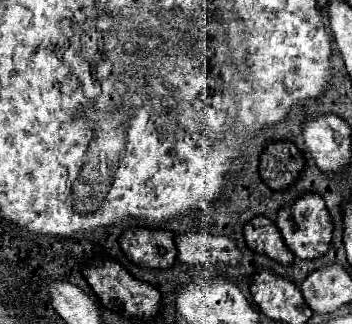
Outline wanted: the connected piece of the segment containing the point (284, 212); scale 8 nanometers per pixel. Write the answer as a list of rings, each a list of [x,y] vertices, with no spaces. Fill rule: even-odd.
[[[306,192],[302,196],[298,196],[294,202],[290,202],[290,206],[282,206],[278,210],[276,224],[282,232],[286,246],[290,248],[290,252],[294,256],[310,260],[310,258],[318,258],[320,254],[324,254],[328,250],[328,244],[332,238],[332,222],[330,222],[330,214],[328,214],[320,194]]]

